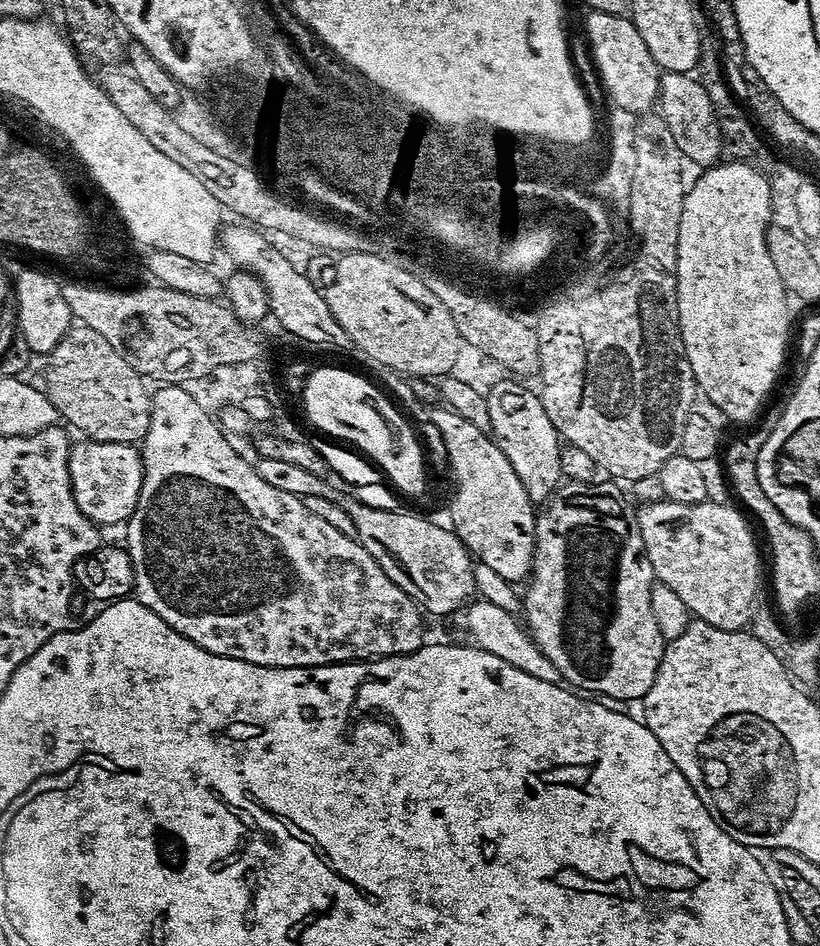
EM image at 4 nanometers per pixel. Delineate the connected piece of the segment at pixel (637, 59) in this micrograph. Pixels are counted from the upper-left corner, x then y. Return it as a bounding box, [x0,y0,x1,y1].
[586,12,660,110]

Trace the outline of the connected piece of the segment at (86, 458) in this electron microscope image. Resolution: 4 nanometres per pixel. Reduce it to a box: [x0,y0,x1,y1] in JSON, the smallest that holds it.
[68,440,148,528]

